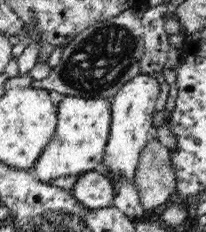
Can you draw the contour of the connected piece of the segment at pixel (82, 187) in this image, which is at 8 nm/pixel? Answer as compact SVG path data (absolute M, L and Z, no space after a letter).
M101 169L80 174L71 193L83 206L91 210L113 205L116 195L112 182Z

